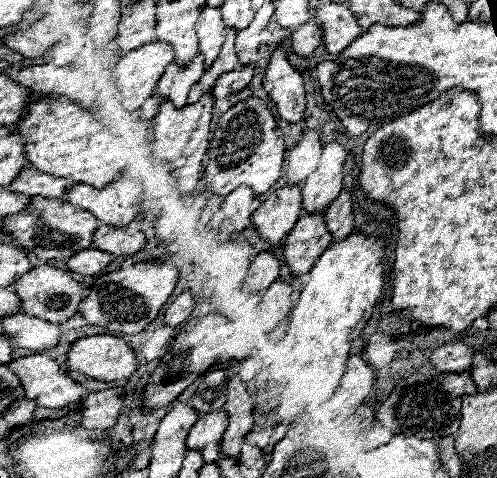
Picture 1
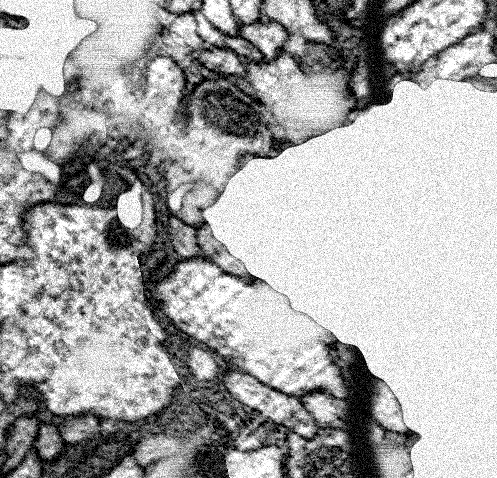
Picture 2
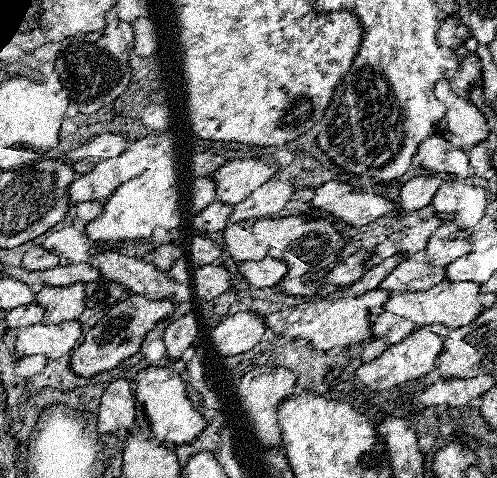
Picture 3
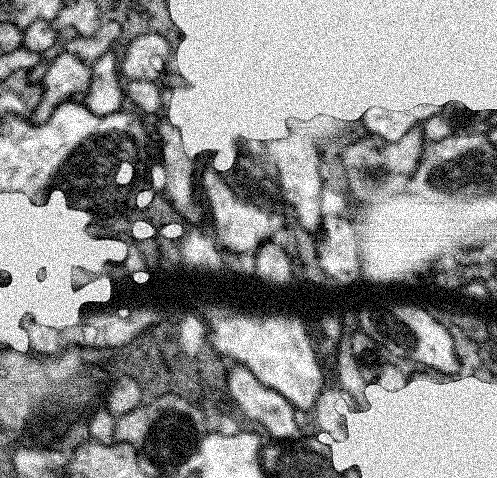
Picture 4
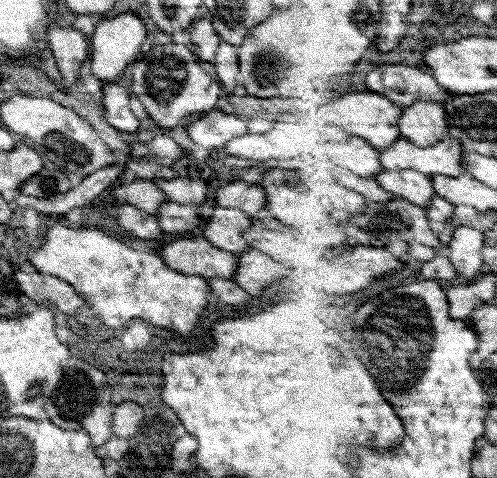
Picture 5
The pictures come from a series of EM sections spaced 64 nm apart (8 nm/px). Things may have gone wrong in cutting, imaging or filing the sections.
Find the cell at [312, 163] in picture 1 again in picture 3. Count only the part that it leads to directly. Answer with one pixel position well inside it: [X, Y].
[271, 198]

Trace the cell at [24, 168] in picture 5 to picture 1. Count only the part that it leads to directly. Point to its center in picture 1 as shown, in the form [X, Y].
[205, 435]

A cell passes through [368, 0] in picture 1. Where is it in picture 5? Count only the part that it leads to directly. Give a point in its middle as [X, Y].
[493, 327]

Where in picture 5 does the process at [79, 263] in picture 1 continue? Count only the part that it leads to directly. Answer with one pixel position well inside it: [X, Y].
[205, 40]

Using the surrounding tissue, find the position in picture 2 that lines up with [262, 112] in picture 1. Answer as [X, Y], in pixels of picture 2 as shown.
[189, 90]

